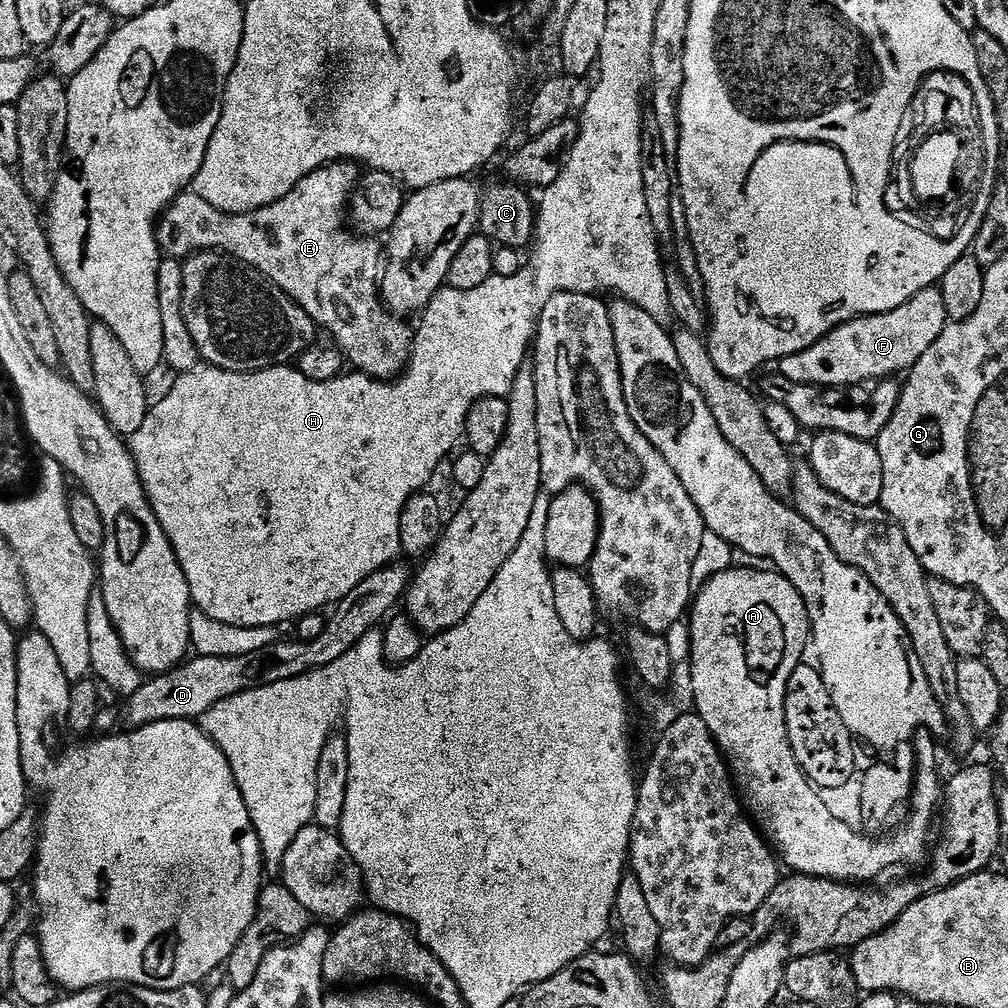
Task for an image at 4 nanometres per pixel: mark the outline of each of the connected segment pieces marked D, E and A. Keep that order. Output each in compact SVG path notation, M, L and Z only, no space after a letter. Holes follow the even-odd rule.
M393 562L388 567L380 568L374 574L370 574L370 578L366 578L366 582L358 582L358 586L354 586L354 590L350 590L350 594L346 594L346 598L342 598L339 604L331 609L332 616L327 617L328 625L326 630L322 630L322 634L316 640L302 640L299 638L285 640L285 638L279 638L272 645L264 646L260 650L254 650L253 653L234 657L193 655L180 667L172 668L169 672L161 672L145 679L140 689L132 696L127 697L126 704L128 705L124 704L122 708L123 723L129 729L133 729L153 724L159 720L190 720L196 722L206 714L206 710L218 706L220 700L230 698L234 694L242 694L251 688L260 688L263 684L286 682L290 678L298 678L302 674L318 670L322 666L330 666L330 662L338 662L338 658L342 658L342 654L346 654L354 646L358 646L358 642L367 632L373 631L373 629L383 625L389 619L390 613L393 611L391 608L399 600L401 603L405 599L409 583L410 572L407 572L400 565L400 562Z
M355 163L328 164L306 174L306 178L302 178L302 182L278 202L237 216L220 212L194 190L185 190L168 205L160 217L156 225L156 240L160 243L161 253L174 260L183 261L193 252L221 251L225 256L233 256L235 260L257 268L266 279L274 281L307 314L313 324L323 331L325 328L337 340L335 343L345 361L349 365L353 364L357 373L377 380L391 381L407 368L408 359L412 357L414 328L404 321L407 319L389 312L384 306L380 295L381 241L363 234L353 234L346 223L352 190L361 175L361 169Z
M733 566L699 585L690 605L690 663L694 682L692 700L694 705L696 704L694 712L702 718L702 722L706 722L716 745L727 757L730 775L749 817L758 825L759 831L778 853L779 859L792 867L789 869L793 873L801 876L821 876L824 880L841 882L844 882L844 874L856 874L856 882L872 882L875 881L872 879L879 874L880 868L886 867L888 863L916 864L923 859L925 861L932 840L934 821L904 820L904 816L900 816L900 808L892 804L892 812L888 812L884 820L875 820L877 824L873 826L870 826L870 818L863 815L859 817L858 824L860 823L861 830L865 832L863 835L855 832L852 824L842 822L839 815L829 817L820 806L821 802L816 802L819 797L814 794L814 790L810 790L802 778L801 771L797 771L797 764L792 761L788 735L782 719L782 697L786 682L793 673L796 657L800 655L800 603L798 590L794 590L794 586L779 572L760 573L754 569ZM816 816L820 816L822 822L812 822Z

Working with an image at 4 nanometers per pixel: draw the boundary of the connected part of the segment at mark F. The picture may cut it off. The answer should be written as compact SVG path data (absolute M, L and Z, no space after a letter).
M933 286L898 306L898 310L890 310L877 316L858 316L848 324L838 325L833 332L825 332L822 339L815 340L806 350L790 354L785 360L779 361L778 372L779 375L790 378L790 382L821 384L824 388L846 388L854 384L866 384L869 380L892 378L913 368L918 358L922 358L922 354L926 354L926 350L930 350L934 342L938 342L938 334L942 334L948 323L950 321L940 289Z

